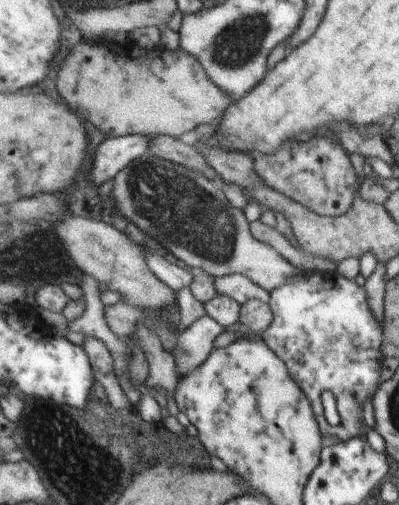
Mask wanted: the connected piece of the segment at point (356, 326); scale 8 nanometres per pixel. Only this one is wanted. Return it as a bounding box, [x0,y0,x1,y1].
[260,267,383,444]

